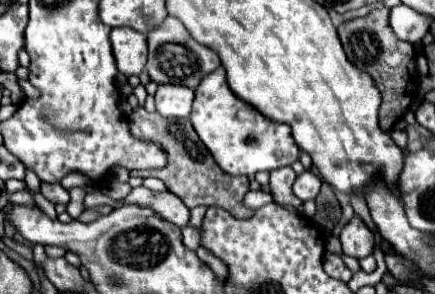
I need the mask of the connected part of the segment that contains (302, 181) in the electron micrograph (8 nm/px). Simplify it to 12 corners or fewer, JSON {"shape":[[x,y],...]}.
{"shape":[[305,170],[295,178],[293,194],[315,200],[321,188],[319,176]]}

